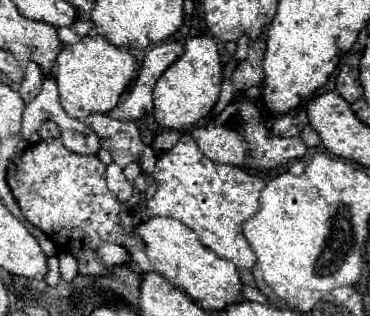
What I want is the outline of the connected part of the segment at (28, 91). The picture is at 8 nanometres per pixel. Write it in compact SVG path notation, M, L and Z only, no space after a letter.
M30 59L22 67L24 67L24 81L20 83L20 95L26 103L30 103L40 93L44 73L42 73L42 67Z

